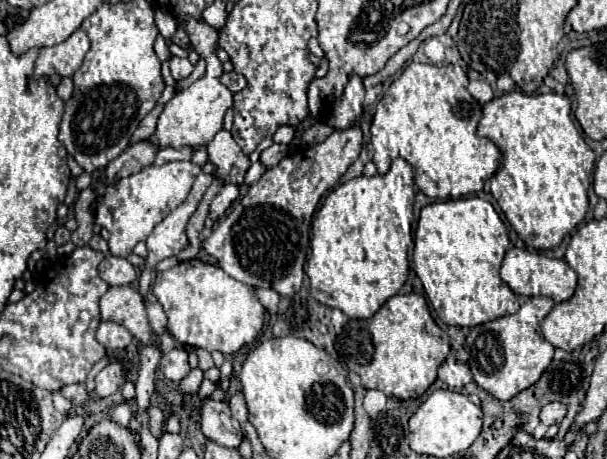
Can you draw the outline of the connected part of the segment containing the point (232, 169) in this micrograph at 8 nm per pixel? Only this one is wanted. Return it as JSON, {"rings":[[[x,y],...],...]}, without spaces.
{"rings":[[[220,130],[214,140],[208,144],[208,162],[216,164],[216,178],[224,184],[244,184],[244,172],[250,166],[250,160],[240,146],[234,142],[228,130]]]}

